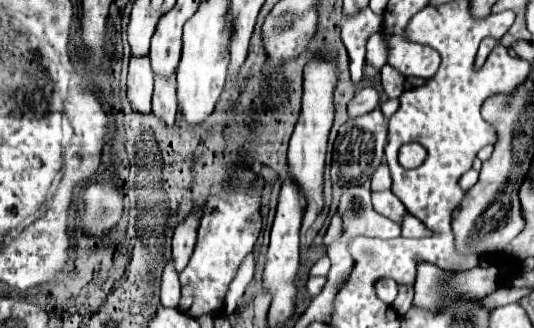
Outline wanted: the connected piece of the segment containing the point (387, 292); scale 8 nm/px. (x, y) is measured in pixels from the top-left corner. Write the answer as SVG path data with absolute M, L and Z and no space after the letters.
M379 279L375 289L377 289L377 297L387 305L391 305L395 301L397 293L399 293L399 287L397 287L397 283L393 279Z

